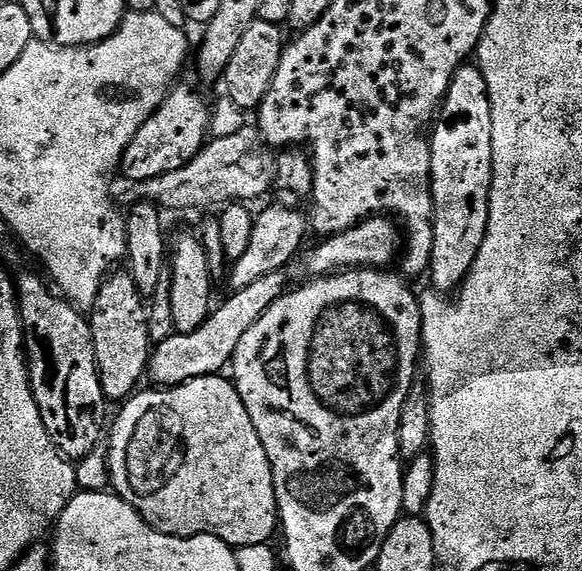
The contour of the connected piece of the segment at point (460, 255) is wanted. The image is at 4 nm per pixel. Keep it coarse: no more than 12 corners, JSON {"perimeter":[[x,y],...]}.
{"perimeter":[[484,73],[452,77],[429,140],[428,279],[454,293],[494,180]]}

